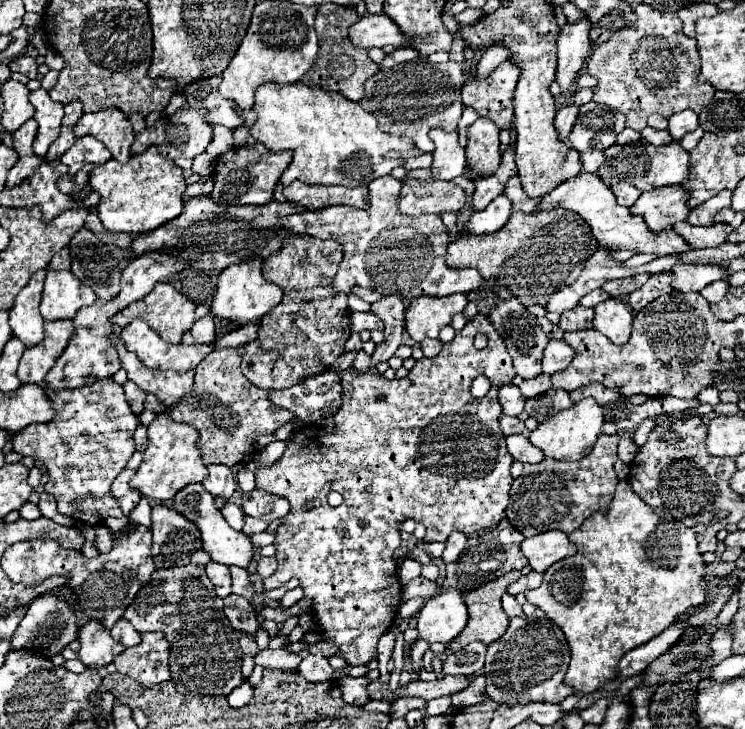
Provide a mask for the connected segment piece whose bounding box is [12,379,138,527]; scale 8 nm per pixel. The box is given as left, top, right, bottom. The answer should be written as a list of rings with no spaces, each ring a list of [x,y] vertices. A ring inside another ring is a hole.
[[[102,379],[90,387],[78,387],[78,389],[52,389],[48,391],[48,397],[52,401],[52,407],[56,411],[56,417],[50,423],[34,423],[22,429],[12,437],[14,451],[20,455],[28,455],[36,461],[42,461],[48,469],[50,481],[44,487],[46,493],[50,493],[58,503],[58,513],[72,517],[74,521],[88,523],[92,527],[100,525],[106,517],[122,517],[122,511],[118,509],[118,501],[114,501],[110,493],[112,481],[118,477],[118,473],[126,467],[128,459],[134,453],[134,431],[138,427],[138,415],[132,413],[122,385],[114,383],[112,379]]]

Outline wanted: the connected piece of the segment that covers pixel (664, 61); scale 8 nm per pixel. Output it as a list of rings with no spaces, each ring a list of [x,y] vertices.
[[[644,3],[636,5],[634,13],[638,15],[638,25],[618,29],[604,45],[594,49],[584,67],[600,81],[594,89],[594,101],[624,113],[628,127],[634,131],[642,131],[652,113],[664,117],[684,109],[700,113],[712,101],[716,89],[698,81],[700,55],[696,39],[682,33],[682,21],[676,13],[662,13]]]

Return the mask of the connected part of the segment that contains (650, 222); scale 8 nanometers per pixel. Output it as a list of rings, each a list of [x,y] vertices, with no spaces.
[[[682,185],[652,189],[652,191],[642,193],[638,201],[630,207],[630,211],[634,215],[642,215],[646,219],[646,225],[654,233],[660,233],[668,225],[686,221],[690,213],[686,205],[688,197],[690,197],[690,189]]]

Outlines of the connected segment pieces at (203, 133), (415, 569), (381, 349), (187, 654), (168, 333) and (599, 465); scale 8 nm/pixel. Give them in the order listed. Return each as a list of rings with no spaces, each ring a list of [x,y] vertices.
[[[184,105],[184,107],[180,107],[174,115],[158,119],[152,127],[146,127],[144,131],[140,131],[140,133],[134,137],[134,141],[132,141],[132,145],[130,145],[132,153],[142,153],[142,151],[148,149],[150,145],[156,145],[158,151],[160,151],[164,157],[168,157],[168,159],[178,159],[178,157],[194,159],[196,155],[204,153],[206,147],[208,147],[208,143],[212,141],[212,127],[204,121],[207,112],[206,109],[196,110],[188,107],[188,105]]]
[[[404,559],[402,563],[400,563],[400,567],[398,567],[398,581],[400,581],[400,585],[404,587],[410,579],[414,579],[414,577],[418,577],[420,575],[420,563],[418,561],[414,561],[414,559]]]
[[[398,295],[382,297],[380,301],[372,303],[370,311],[384,321],[384,341],[376,345],[376,351],[370,357],[370,369],[382,361],[388,361],[402,343],[404,331],[404,301]]]
[[[182,565],[182,567],[170,567],[170,569],[156,569],[152,573],[152,581],[146,583],[130,603],[130,607],[124,613],[128,621],[134,625],[136,631],[162,631],[166,633],[166,639],[172,645],[170,651],[170,671],[172,671],[172,683],[176,685],[178,693],[184,695],[230,695],[234,687],[238,687],[244,677],[240,673],[240,643],[234,629],[230,629],[230,623],[226,621],[226,615],[222,611],[222,599],[214,593],[214,585],[210,583],[204,565]]]
[[[156,283],[156,287],[144,299],[136,301],[136,303],[128,305],[126,309],[122,309],[120,313],[116,313],[112,317],[112,323],[116,327],[126,327],[126,325],[130,325],[134,321],[134,317],[142,317],[164,341],[168,341],[168,343],[180,343],[182,335],[196,321],[194,309],[196,309],[196,305],[190,299],[186,299],[182,293],[178,293],[170,283]]]
[[[617,434],[598,435],[594,449],[582,457],[582,461],[566,463],[544,459],[538,465],[524,465],[524,475],[514,479],[510,489],[510,505],[506,507],[506,517],[514,529],[518,529],[524,537],[532,537],[538,533],[546,533],[552,529],[572,533],[578,529],[584,519],[592,513],[606,513],[610,501],[614,497],[618,477],[614,473],[614,464],[618,460],[617,447],[620,437]]]

